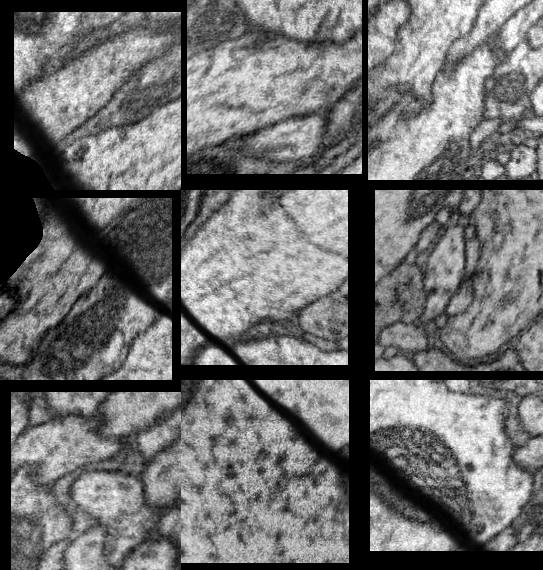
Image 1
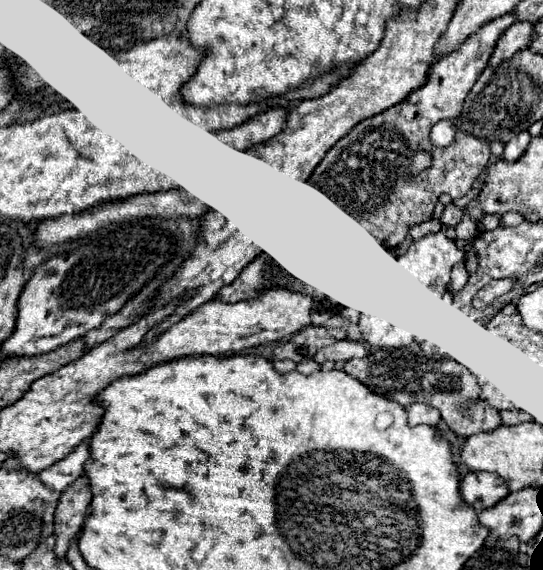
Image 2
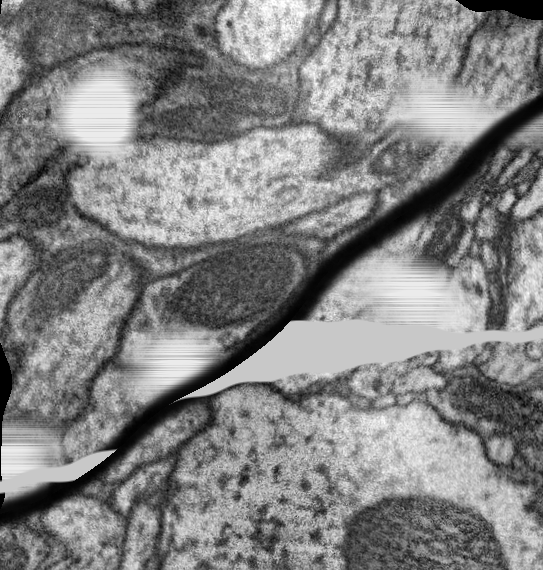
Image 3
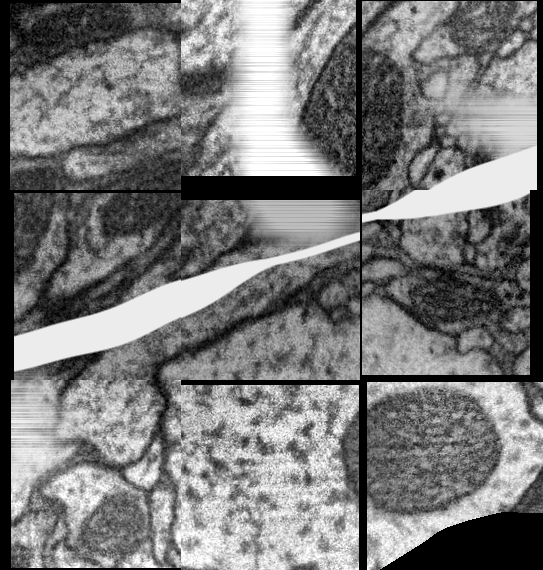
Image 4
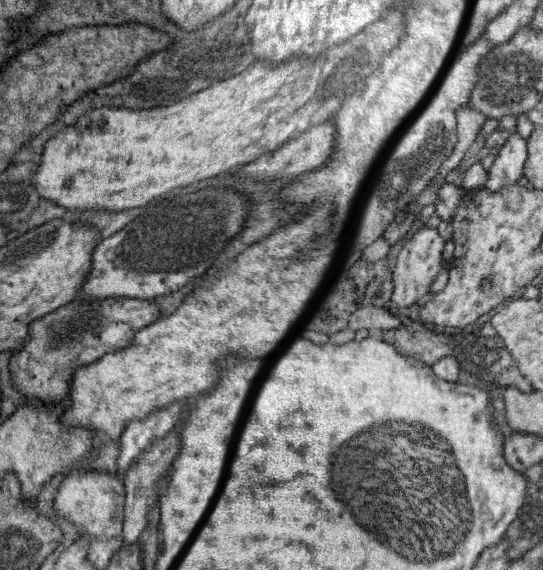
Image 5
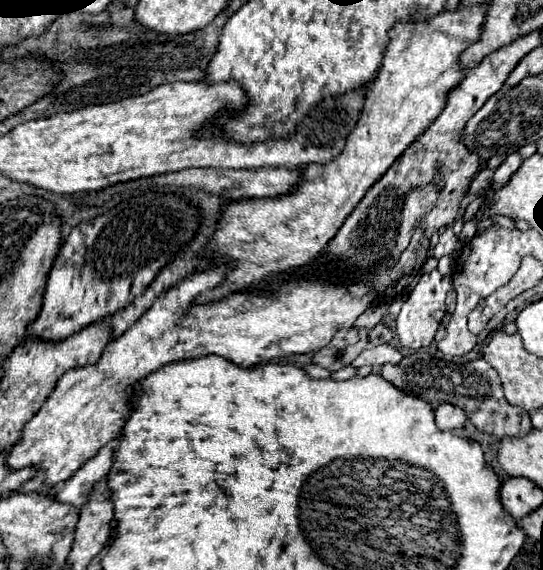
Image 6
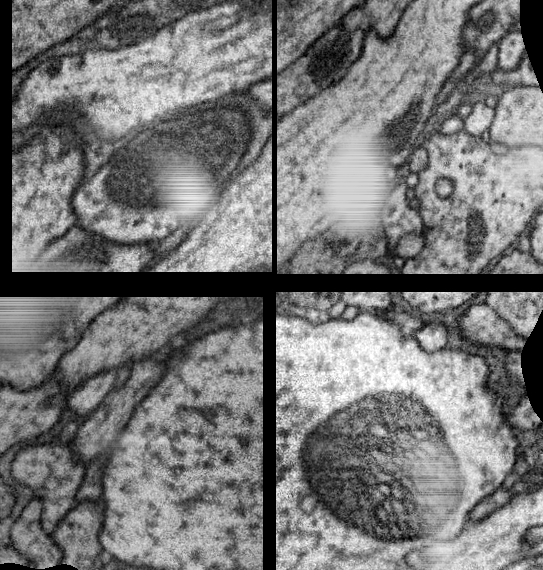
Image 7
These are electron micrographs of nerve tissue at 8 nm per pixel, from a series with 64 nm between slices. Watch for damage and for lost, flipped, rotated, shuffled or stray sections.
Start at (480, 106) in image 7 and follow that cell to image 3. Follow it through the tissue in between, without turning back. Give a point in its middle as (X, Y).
(539, 198)

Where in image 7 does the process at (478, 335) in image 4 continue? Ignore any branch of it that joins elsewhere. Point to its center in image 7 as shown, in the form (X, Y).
(433, 337)

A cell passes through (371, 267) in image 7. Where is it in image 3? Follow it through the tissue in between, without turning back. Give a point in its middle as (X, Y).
(422, 379)

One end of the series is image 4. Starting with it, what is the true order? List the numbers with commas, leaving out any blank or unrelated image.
4, 2, 6, 3, 5, 1, 7

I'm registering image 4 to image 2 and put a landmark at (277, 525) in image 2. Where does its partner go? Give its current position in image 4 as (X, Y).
(351, 482)

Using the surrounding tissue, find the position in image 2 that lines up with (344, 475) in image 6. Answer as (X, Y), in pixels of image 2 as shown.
(321, 468)

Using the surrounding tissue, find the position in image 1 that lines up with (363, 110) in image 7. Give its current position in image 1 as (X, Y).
(404, 156)

